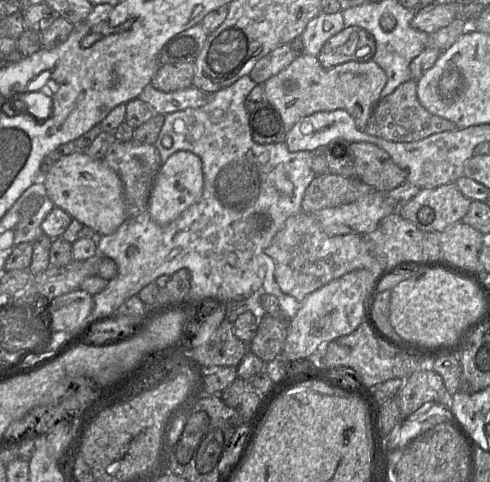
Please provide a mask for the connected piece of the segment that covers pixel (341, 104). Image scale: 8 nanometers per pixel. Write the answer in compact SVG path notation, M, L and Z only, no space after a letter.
M308 53L295 57L291 64L266 80L262 86L264 99L280 113L287 132L303 117L320 111L347 111L360 129L365 129L371 112L381 99L387 82L385 71L372 59L349 61L331 68L323 67L318 58Z

